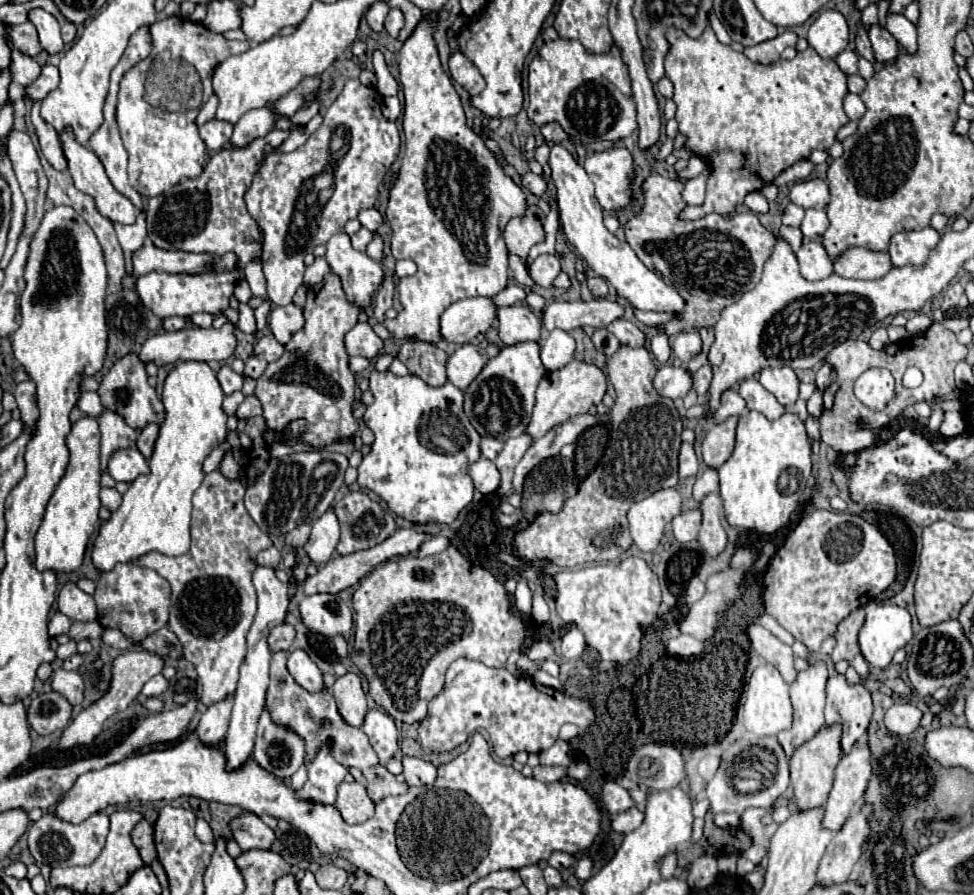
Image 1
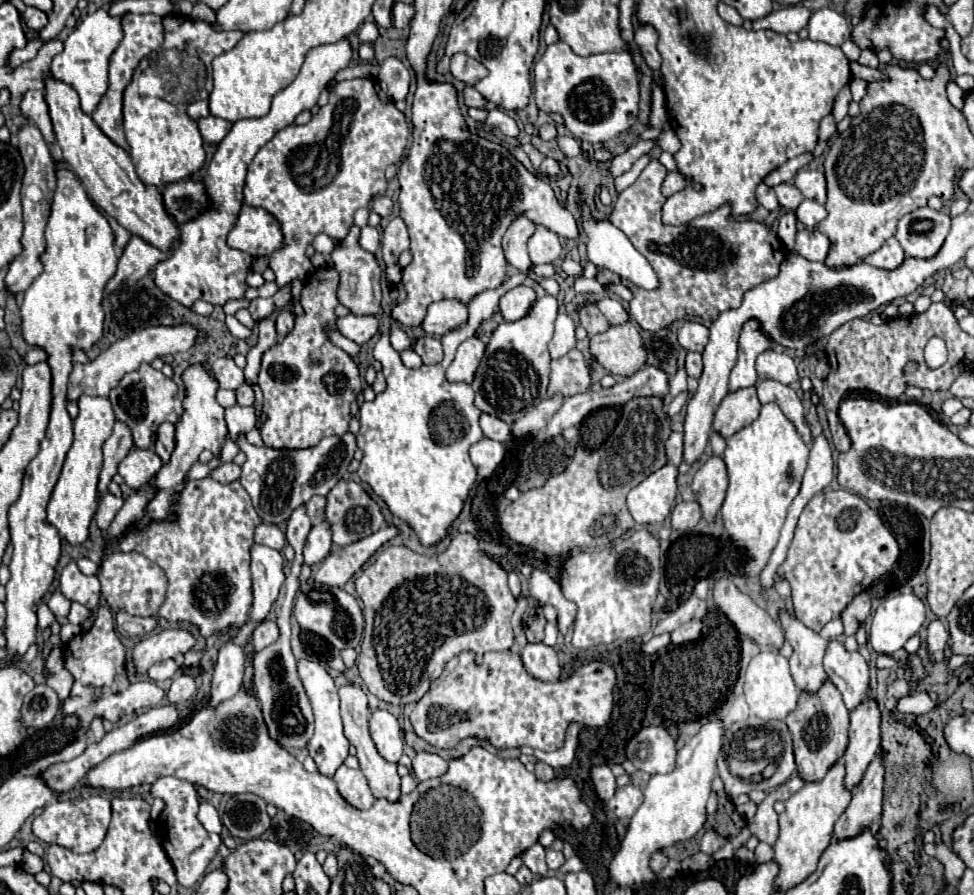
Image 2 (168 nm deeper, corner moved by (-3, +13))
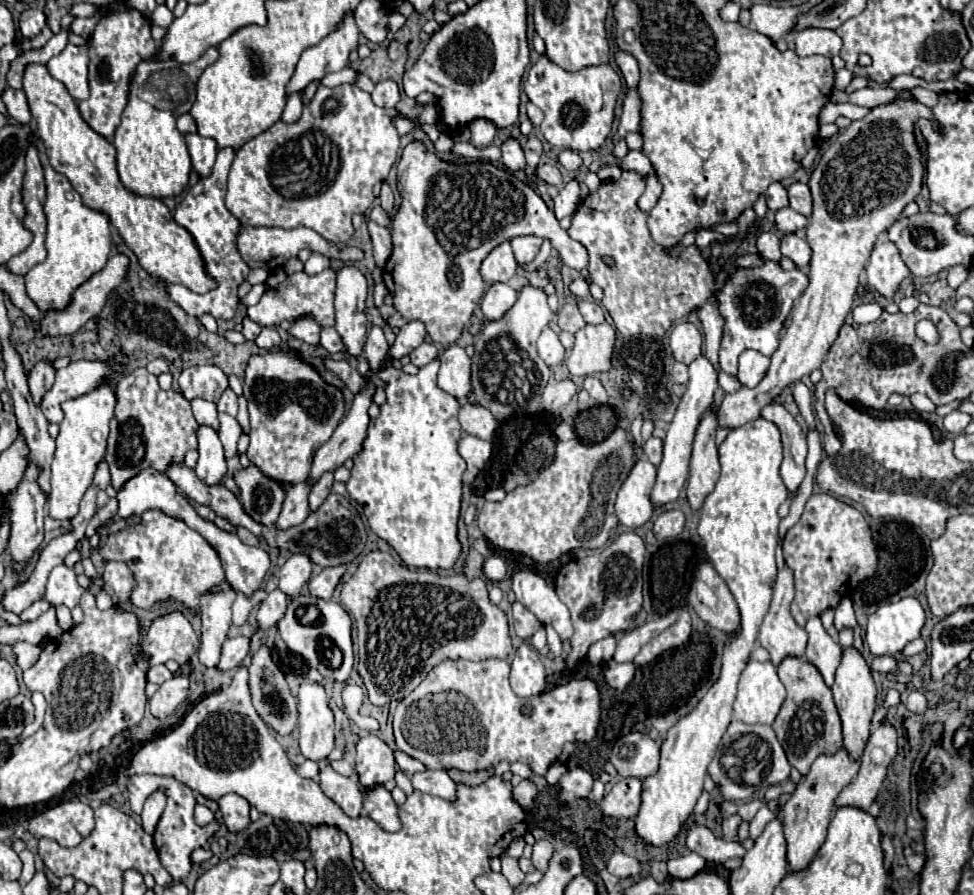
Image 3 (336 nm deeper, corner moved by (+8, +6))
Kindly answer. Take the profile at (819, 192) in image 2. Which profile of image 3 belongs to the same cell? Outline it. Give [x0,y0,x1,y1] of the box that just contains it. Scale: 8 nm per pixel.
[789,183,811,217]

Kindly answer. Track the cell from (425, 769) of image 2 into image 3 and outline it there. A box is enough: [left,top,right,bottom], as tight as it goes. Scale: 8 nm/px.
[411,771,457,803]

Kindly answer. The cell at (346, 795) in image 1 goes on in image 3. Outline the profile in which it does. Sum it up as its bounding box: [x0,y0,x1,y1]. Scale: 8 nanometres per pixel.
[321,765,363,817]

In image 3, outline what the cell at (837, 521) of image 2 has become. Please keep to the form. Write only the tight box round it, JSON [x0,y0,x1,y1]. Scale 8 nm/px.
[783,493,877,627]

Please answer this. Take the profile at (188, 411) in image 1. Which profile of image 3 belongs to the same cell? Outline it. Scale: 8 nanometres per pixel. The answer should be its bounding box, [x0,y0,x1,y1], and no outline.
[194,427,227,485]

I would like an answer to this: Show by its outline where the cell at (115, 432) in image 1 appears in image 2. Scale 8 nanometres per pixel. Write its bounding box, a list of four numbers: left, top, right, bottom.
[98,420,134,496]

